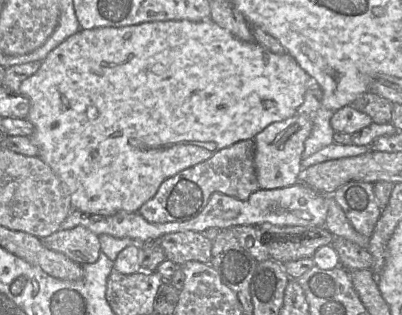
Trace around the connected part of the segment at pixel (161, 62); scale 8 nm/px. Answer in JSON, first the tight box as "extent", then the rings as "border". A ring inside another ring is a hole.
{"extent":[19,18,312,215],"border":[[[209,18],[199,22],[170,20],[118,28],[81,29],[48,54],[36,73],[22,82],[19,94],[30,101],[27,119],[33,124],[34,132],[29,137],[38,148],[38,157],[53,170],[66,187],[73,210],[109,215],[116,211],[138,212],[168,177],[209,159],[219,150],[238,141],[253,139],[271,123],[294,116],[312,82],[311,77],[289,53],[276,54],[255,41],[241,41]]]}

